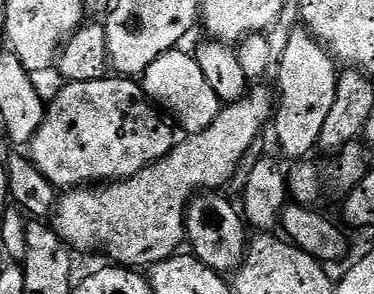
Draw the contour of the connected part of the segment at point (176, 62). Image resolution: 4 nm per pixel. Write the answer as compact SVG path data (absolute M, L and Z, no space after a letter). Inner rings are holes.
M176 48L160 55L141 77L141 85L152 103L161 107L166 113L171 112L174 116L172 119L178 127L183 127L184 133L193 135L205 130L218 116L223 105L215 90L208 85L196 57L181 51Z

